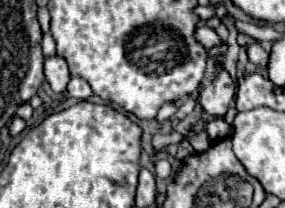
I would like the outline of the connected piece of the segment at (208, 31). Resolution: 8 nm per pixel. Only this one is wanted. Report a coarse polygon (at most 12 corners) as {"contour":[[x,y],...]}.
{"contour":[[211,27],[195,31],[197,41],[207,49],[223,43]]}

